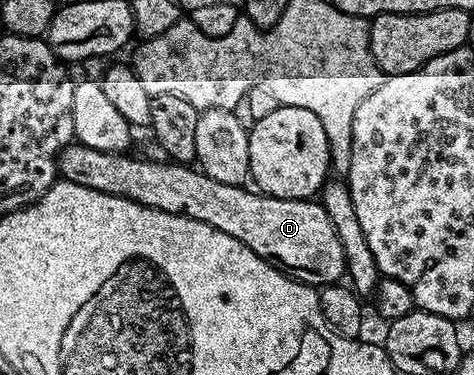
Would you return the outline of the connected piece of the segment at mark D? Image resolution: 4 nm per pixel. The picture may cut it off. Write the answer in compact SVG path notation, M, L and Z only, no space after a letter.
M73 141L60 153L58 160L58 175L59 178L66 183L82 185L83 187L89 187L90 189L101 191L107 195L117 195L123 199L132 199L134 202L142 204L143 207L158 209L159 211L165 211L166 213L174 213L175 215L186 217L187 219L202 221L206 225L214 225L214 229L222 229L222 233L230 233L230 237L242 241L242 245L246 245L254 253L258 253L258 257L262 257L265 263L270 263L274 267L279 267L281 271L291 275L296 282L306 283L309 287L315 287L317 289L321 287L329 287L332 283L339 283L345 278L346 272L344 269L344 250L342 249L342 241L338 241L338 233L334 229L334 221L330 221L330 217L326 213L323 202L313 201L312 199L279 199L273 195L263 194L256 189L248 191L249 188L247 186L222 184L220 181L208 177L201 169L197 169L195 166L186 163L173 163L171 161L163 162L164 163L155 163L152 159L135 159L135 157L132 156L132 153L117 153L114 151L90 149L86 145Z

